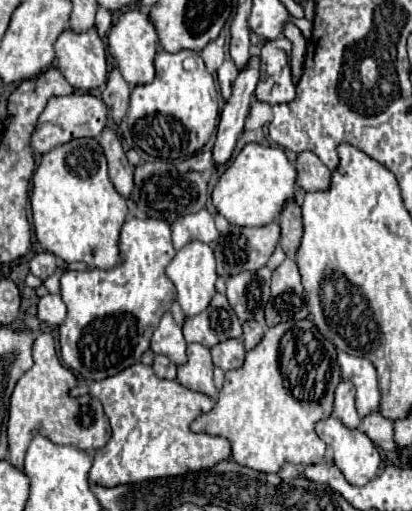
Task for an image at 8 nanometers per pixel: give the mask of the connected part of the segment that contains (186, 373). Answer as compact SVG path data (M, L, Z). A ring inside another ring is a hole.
M191 343L187 347L187 357L189 361L177 369L177 381L187 389L205 393L215 399L217 387L213 383L213 363L211 363L209 349Z

